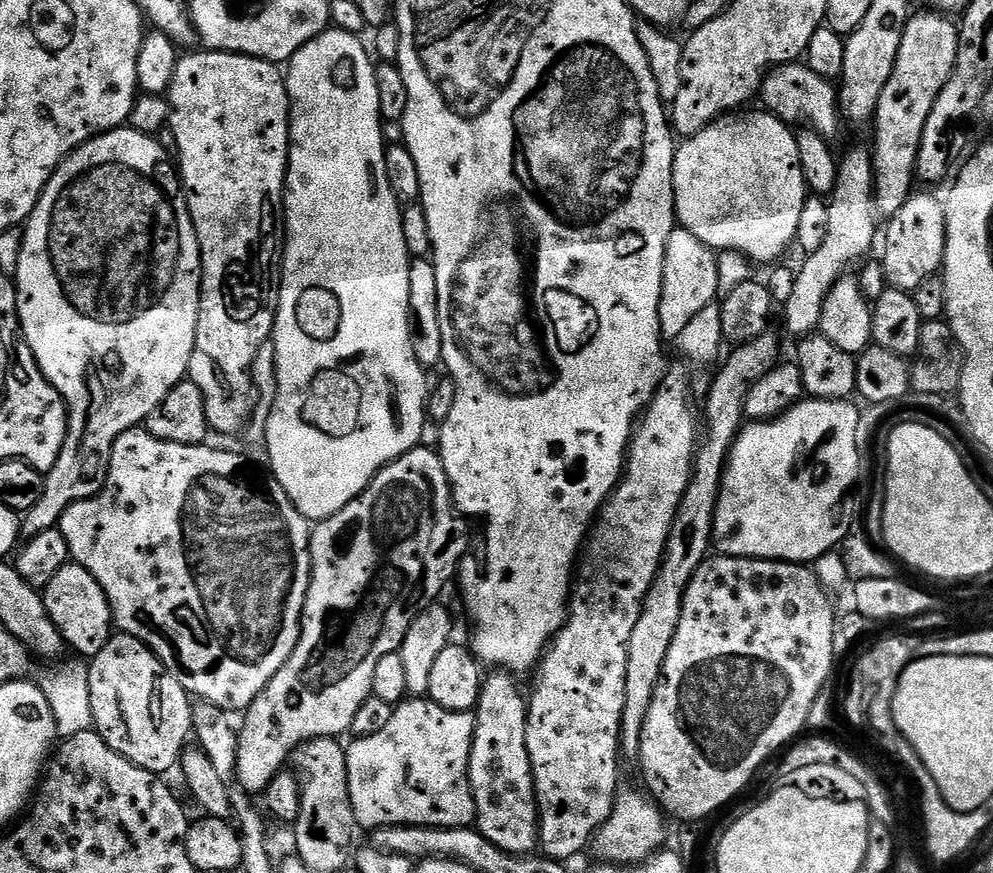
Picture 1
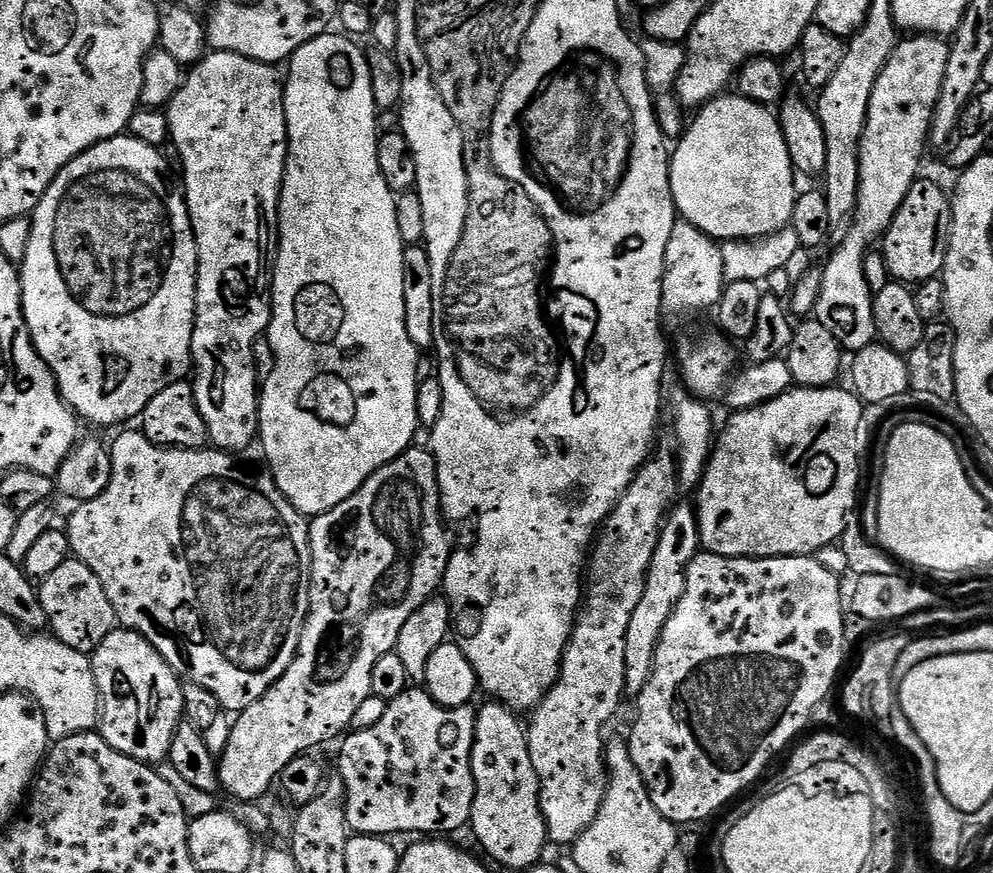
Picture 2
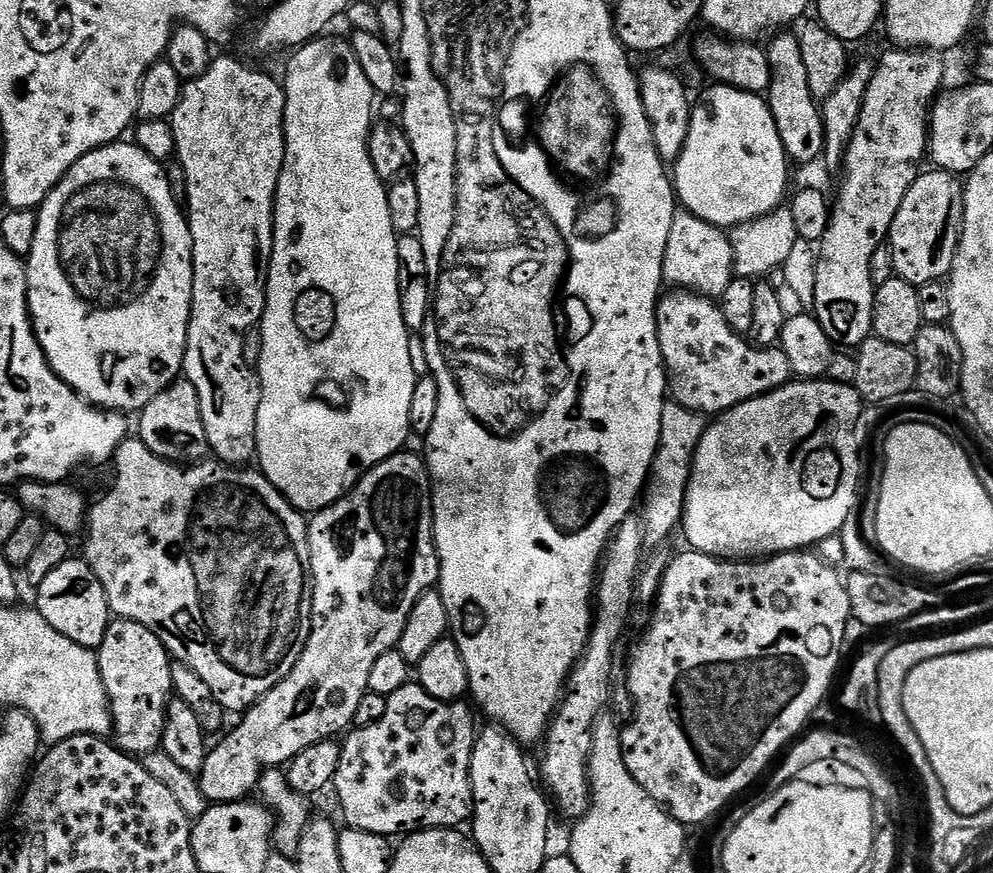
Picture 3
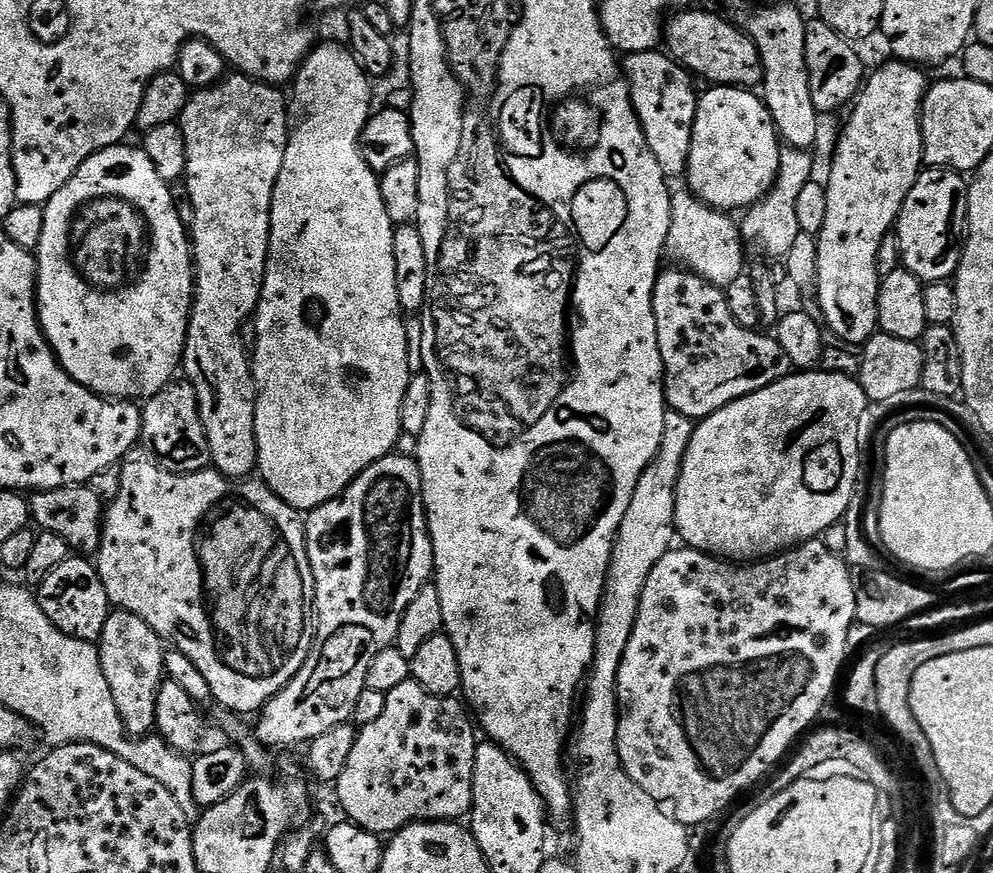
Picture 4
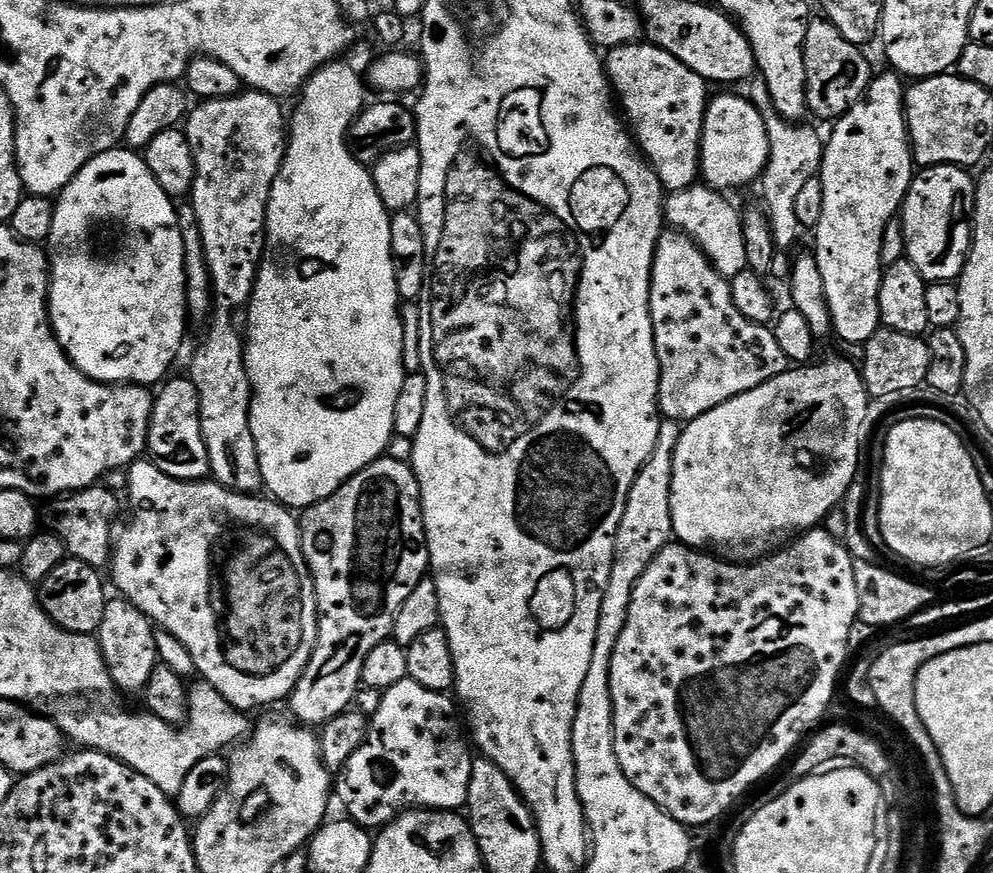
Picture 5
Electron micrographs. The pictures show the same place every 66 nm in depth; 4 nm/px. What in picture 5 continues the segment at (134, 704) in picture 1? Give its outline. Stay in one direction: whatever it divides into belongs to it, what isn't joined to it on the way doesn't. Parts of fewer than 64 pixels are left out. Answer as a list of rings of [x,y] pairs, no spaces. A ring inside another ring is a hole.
[[[123,598],[115,599],[109,599],[104,605],[98,633],[100,649],[104,655],[110,678],[116,683],[121,693],[140,694],[143,693],[146,682],[150,682],[150,674],[154,672],[158,663],[154,642],[156,628],[148,615],[138,610],[138,606],[134,606],[129,600]]]

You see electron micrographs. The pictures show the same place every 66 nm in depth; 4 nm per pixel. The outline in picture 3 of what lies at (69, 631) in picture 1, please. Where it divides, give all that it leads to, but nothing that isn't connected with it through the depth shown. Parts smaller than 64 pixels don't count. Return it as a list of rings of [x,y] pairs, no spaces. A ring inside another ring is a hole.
[[[69,558],[62,562],[62,566],[58,566],[58,570],[42,578],[35,592],[36,611],[46,618],[46,622],[50,622],[50,626],[54,626],[54,630],[58,630],[58,634],[66,634],[66,638],[70,638],[70,642],[78,642],[78,646],[100,649],[102,638],[106,638],[110,613],[106,590],[102,590],[102,582],[98,582],[88,563],[80,558]]]

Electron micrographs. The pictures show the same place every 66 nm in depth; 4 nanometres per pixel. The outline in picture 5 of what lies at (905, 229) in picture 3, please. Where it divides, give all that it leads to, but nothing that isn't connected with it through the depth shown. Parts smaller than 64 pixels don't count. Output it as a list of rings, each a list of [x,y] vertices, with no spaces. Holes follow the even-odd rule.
[[[939,164],[933,168],[920,168],[919,171],[913,175],[912,184],[908,187],[908,193],[904,199],[904,206],[902,209],[902,223],[904,225],[904,250],[906,258],[914,266],[918,266],[918,270],[924,276],[925,280],[929,282],[952,282],[959,277],[964,270],[964,263],[968,261],[968,251],[972,249],[972,226],[974,209],[976,207],[976,186],[977,181],[972,180],[973,173],[960,167],[959,164]]]

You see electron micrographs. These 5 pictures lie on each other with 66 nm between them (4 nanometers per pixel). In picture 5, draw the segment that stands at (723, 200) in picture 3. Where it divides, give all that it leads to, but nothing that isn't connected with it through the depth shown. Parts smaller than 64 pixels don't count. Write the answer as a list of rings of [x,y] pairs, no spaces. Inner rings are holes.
[[[728,90],[725,96],[713,95],[704,112],[704,125],[700,139],[700,176],[703,183],[717,190],[744,188],[765,175],[768,167],[770,142],[763,115],[752,105],[747,95],[735,96]]]

